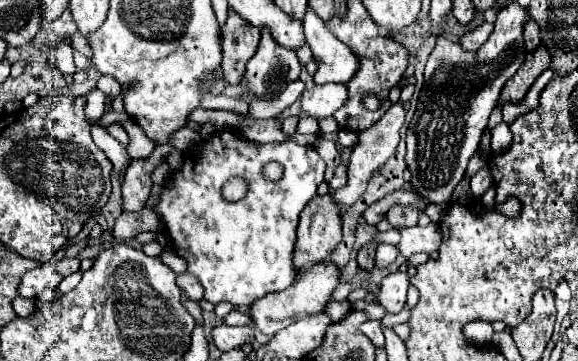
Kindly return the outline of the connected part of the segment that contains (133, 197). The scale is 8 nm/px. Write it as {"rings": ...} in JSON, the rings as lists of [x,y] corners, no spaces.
{"rings":[[[160,144],[154,148],[154,152],[148,158],[132,160],[124,182],[122,182],[122,210],[124,212],[138,212],[146,206],[146,200],[152,190],[150,174],[152,170],[170,154],[170,144]]]}

